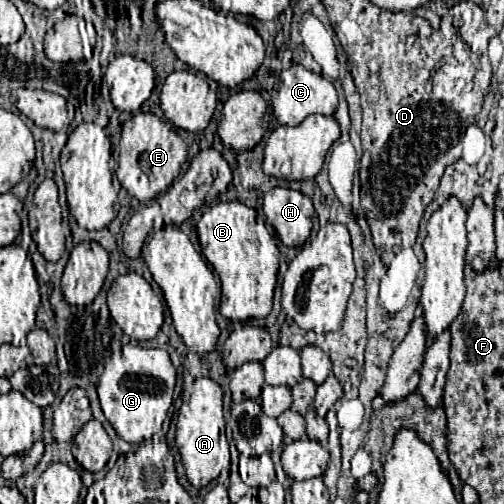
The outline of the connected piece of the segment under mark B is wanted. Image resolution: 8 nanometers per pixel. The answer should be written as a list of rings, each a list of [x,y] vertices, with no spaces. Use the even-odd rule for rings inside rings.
[[[240,200],[216,202],[196,222],[202,254],[214,266],[222,284],[220,314],[230,320],[264,318],[272,310],[280,252],[266,222]]]

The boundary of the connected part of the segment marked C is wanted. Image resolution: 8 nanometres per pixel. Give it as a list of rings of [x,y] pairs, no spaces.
[[[292,64],[288,70],[282,70],[278,88],[272,94],[274,116],[284,126],[298,126],[306,116],[316,114],[316,112],[324,116],[332,116],[336,106],[338,106],[338,96],[336,96],[334,84],[316,72],[306,70],[300,64]]]

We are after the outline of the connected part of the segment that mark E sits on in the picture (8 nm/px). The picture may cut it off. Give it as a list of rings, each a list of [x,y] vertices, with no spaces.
[[[136,114],[122,126],[122,138],[120,138],[120,160],[116,176],[122,184],[122,188],[138,198],[140,202],[148,202],[162,194],[174,178],[180,174],[182,164],[188,156],[184,140],[174,132],[174,128],[166,122],[162,122],[154,114]]]

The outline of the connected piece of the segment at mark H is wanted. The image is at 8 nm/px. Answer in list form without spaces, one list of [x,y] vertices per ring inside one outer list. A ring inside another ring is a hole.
[[[276,186],[264,194],[264,214],[274,226],[282,244],[302,246],[312,230],[312,200],[292,188]]]

